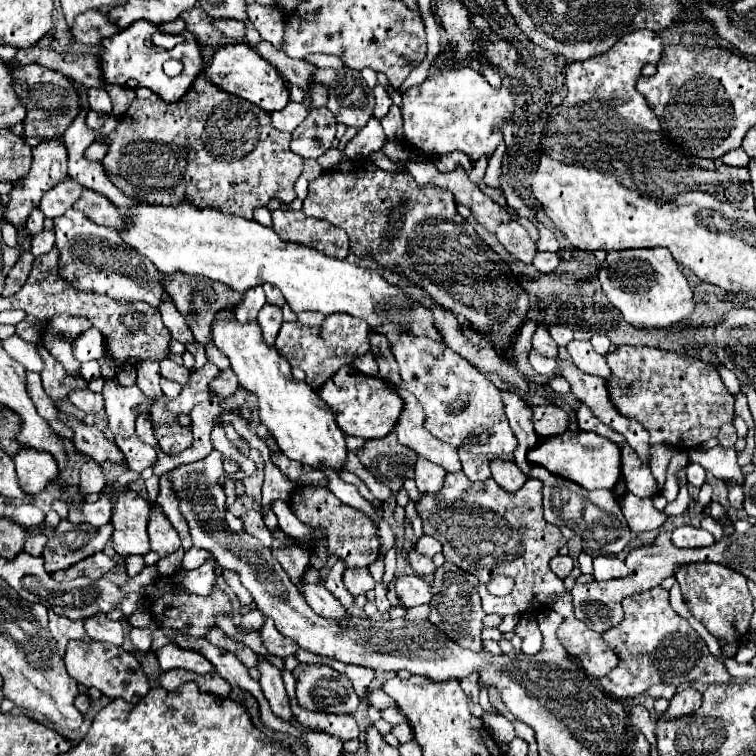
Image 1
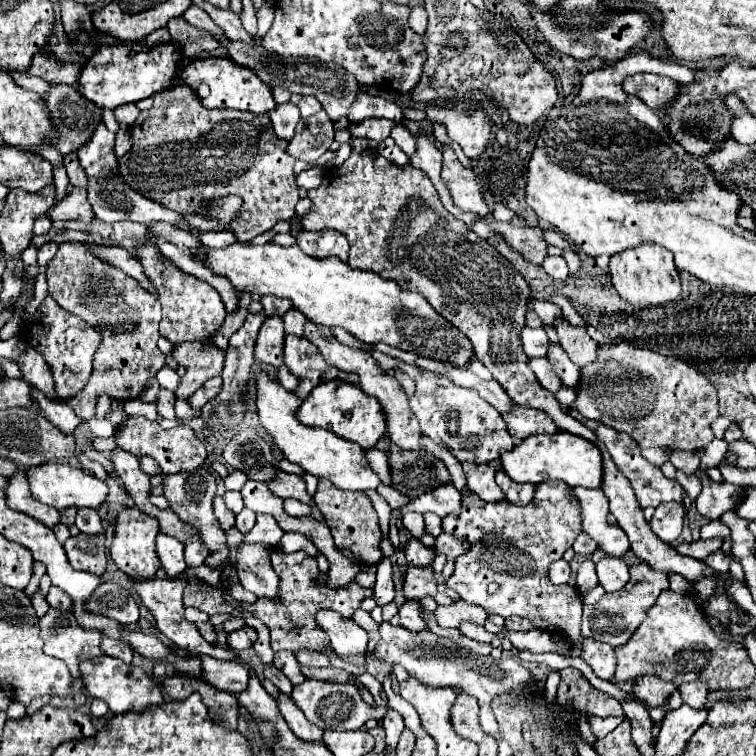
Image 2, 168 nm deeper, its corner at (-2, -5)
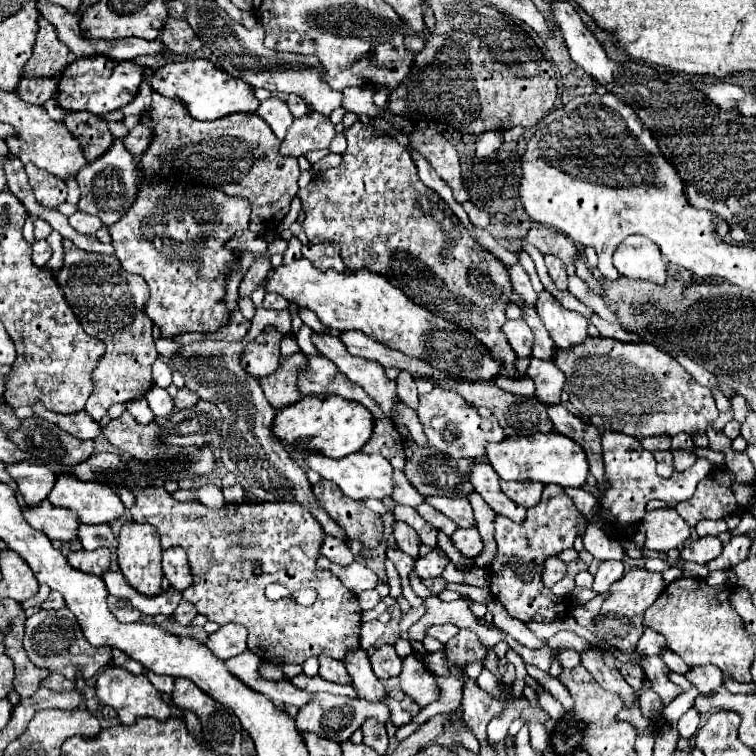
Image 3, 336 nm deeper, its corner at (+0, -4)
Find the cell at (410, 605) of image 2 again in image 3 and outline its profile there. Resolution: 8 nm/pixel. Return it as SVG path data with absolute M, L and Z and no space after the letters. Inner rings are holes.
M445 624L445 626L429 626L429 628L427 628L427 634L435 636L435 638L441 640L443 644L445 644L447 640L451 640L457 632L459 632L459 628L453 626L453 624Z

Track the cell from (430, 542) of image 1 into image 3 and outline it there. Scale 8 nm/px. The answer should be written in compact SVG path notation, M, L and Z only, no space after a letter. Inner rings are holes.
M461 528L461 530L457 530L453 534L453 544L467 558L475 558L475 556L479 556L483 552L483 538L481 538L477 528L471 528L471 530Z

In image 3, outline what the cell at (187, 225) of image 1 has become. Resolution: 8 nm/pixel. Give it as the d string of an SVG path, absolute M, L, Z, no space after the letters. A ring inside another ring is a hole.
M301 258L293 264L275 268L263 284L267 292L277 292L287 300L295 300L299 306L313 310L319 320L333 330L361 330L375 342L401 350L413 358L421 358L433 364L433 368L467 382L491 382L503 372L501 362L493 360L487 346L477 342L473 334L431 314L423 306L417 306L399 288L391 286L383 274L375 274L365 268L353 274L335 270L321 272L311 266L309 260Z

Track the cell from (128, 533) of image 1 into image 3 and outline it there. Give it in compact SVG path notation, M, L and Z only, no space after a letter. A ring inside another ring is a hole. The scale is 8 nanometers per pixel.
M127 522L121 528L119 534L119 546L117 546L117 560L119 560L119 570L125 576L125 580L139 590L145 596L161 594L161 582L163 582L163 570L161 570L161 556L163 548L157 538L157 530L149 524L137 524L137 522Z

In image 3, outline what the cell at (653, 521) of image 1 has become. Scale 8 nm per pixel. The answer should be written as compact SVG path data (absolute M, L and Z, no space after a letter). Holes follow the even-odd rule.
M673 508L665 510L649 510L643 518L645 528L645 546L649 550L671 550L681 548L689 536L691 526L683 522L681 516L675 514Z

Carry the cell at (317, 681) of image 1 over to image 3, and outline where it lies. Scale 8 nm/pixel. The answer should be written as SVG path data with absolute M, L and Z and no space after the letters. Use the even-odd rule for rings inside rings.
M339 698L333 704L313 702L299 710L295 722L297 730L319 734L335 742L345 742L361 726L365 718L377 718L389 722L389 708L385 704L373 704L365 700L345 700Z

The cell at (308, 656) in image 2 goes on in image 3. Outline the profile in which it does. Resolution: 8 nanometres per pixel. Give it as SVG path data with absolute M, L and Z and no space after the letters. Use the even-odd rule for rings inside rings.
M319 656L319 676L337 682L337 684L351 684L349 672L341 660L333 660L329 656Z

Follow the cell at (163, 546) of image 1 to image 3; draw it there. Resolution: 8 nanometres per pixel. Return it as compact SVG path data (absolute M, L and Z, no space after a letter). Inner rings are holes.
M181 548L165 550L163 552L163 572L175 590L183 592L185 588L191 586L193 576L191 576L191 570L189 570L189 564L185 558L185 550L181 550Z

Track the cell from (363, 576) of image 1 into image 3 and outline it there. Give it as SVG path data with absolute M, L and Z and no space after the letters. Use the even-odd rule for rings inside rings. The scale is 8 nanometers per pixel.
M143 488L135 490L135 506L131 508L133 520L141 524L151 524L157 528L161 536L161 546L173 548L181 546L189 556L189 566L193 576L192 584L182 592L182 599L191 602L199 614L207 616L209 622L229 624L237 622L247 628L249 650L257 654L263 662L271 664L303 664L309 656L331 656L343 660L349 650L357 650L359 646L359 620L361 606L357 596L343 586L343 582L331 572L317 566L319 548L323 544L323 528L313 518L309 510L303 510L299 504L291 502L257 502L257 504L229 504L227 508L205 508L195 502L177 502L165 488ZM253 562L263 564L263 574L255 578ZM267 584L283 584L289 590L313 588L317 590L315 604L303 608L291 596L279 602L271 602L265 598Z

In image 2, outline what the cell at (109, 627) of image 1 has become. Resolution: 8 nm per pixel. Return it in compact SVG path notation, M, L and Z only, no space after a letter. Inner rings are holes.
M103 635L103 639L101 639L101 651L105 655L117 657L125 663L131 663L131 659L133 659L133 651L131 651L131 647L127 647L127 643L119 643L119 639L107 639L107 635Z

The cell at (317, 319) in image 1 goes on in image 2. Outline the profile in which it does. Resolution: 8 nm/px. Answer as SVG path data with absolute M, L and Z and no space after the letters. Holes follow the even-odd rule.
M311 321L305 323L305 337L321 351L321 355L325 357L327 363L343 369L343 371L353 371L359 375L359 387L367 393L367 395L373 395L379 399L379 403L383 405L385 413L387 413L387 433L389 433L389 439L399 445L401 449L405 451L419 451L419 441L421 441L421 429L419 429L419 421L413 417L411 409L409 409L409 401L407 401L407 395L403 393L399 381L391 375L387 375L375 361L371 355L363 353L363 351L355 351L351 347L345 347L343 343L339 343L331 329L329 327L323 327L323 325L315 325Z

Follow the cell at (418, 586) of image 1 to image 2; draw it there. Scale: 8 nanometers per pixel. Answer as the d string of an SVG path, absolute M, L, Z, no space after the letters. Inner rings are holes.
M409 567L403 581L403 595L407 599L417 599L417 601L431 595L439 605L449 605L454 602L447 594L438 592L431 567Z

